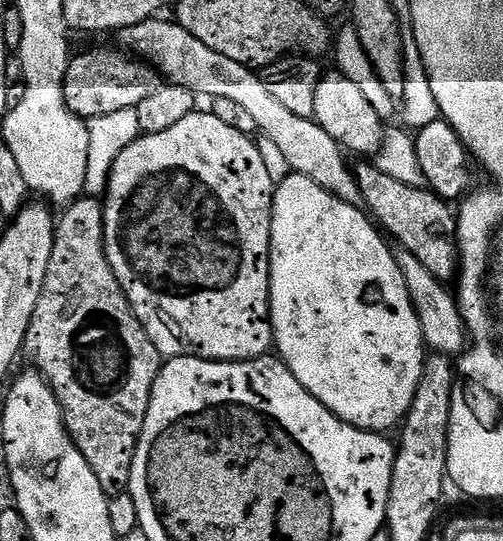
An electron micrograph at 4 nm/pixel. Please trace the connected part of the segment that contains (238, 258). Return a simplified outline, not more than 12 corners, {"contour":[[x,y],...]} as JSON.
{"contour":[[198,109],[139,134],[108,265],[163,357],[261,359],[276,179]]}

